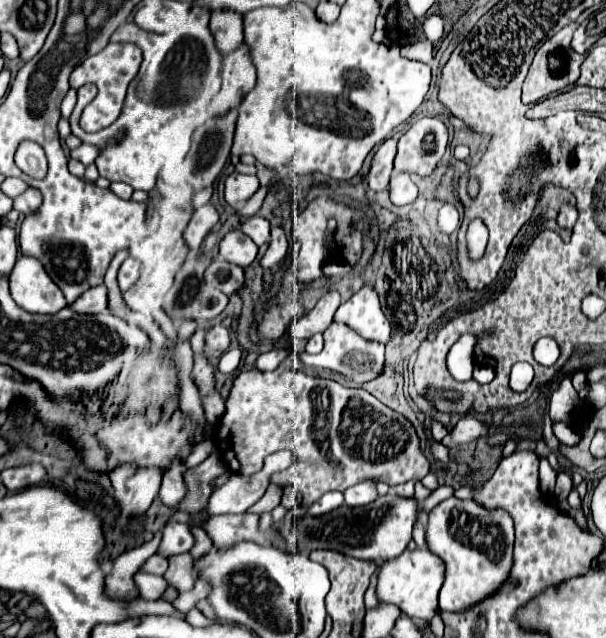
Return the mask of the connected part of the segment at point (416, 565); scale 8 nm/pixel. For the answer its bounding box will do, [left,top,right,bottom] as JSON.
[376,549,446,621]

